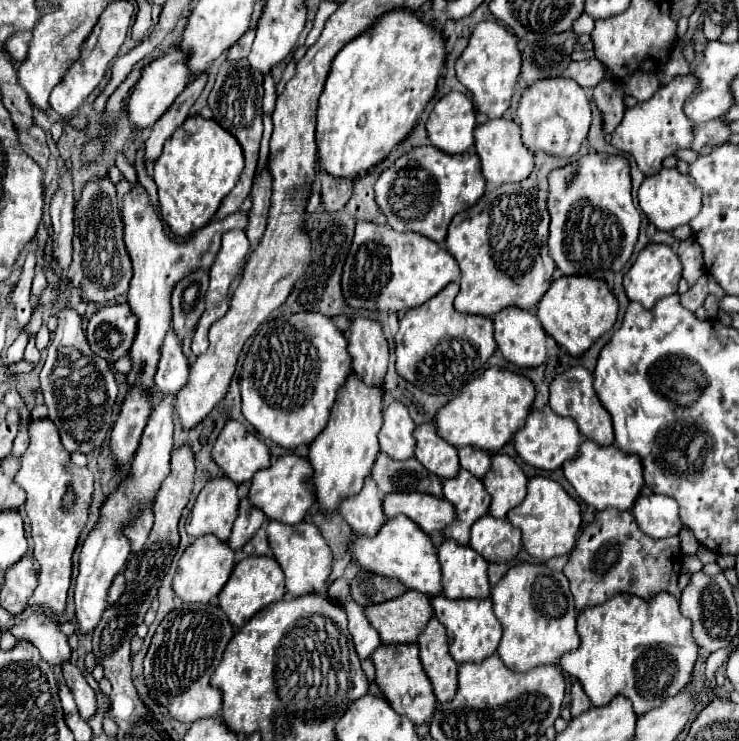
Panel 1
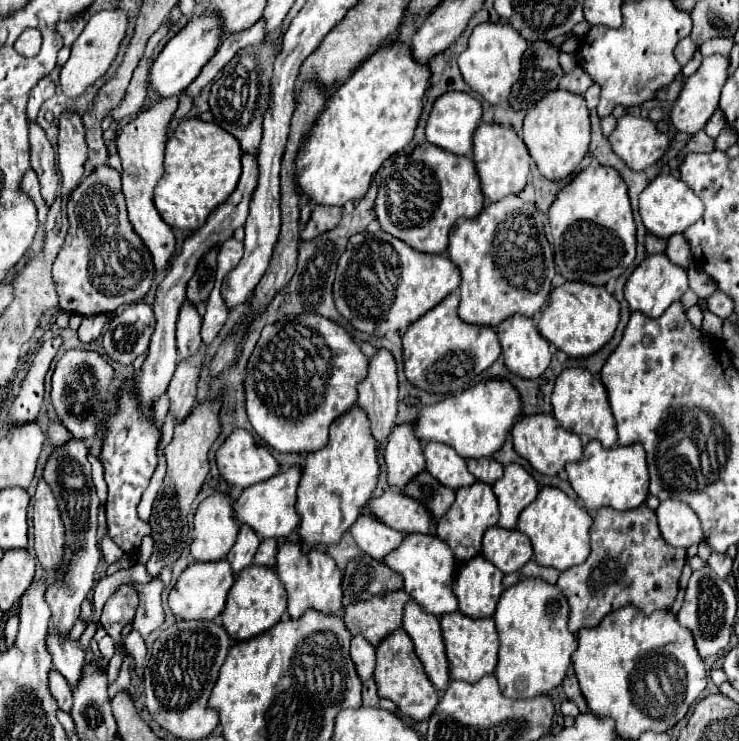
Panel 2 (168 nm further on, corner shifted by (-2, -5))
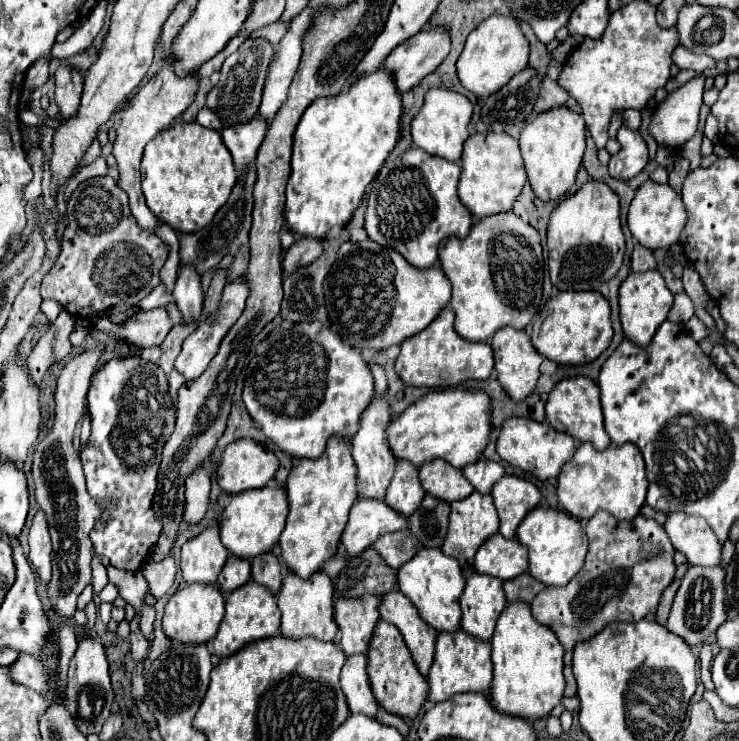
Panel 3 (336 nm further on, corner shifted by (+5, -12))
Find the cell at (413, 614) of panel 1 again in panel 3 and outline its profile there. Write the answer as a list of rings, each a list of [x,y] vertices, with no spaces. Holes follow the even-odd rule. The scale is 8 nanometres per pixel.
[[[340,598],[334,606],[334,620],[340,628],[340,646],[346,656],[366,652],[380,620],[380,598]]]

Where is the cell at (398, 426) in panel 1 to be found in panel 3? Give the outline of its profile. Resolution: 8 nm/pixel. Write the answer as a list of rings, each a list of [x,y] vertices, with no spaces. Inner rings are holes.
[[[396,460],[396,472],[386,490],[386,504],[404,516],[410,516],[424,498],[424,488],[418,480],[418,468],[408,460]]]

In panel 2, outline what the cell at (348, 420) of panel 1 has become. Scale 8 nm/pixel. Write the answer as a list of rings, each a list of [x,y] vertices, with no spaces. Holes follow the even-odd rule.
[[[355,405],[351,411],[333,421],[329,429],[329,443],[321,451],[309,453],[305,459],[295,505],[301,517],[299,537],[303,549],[339,543],[343,533],[349,531],[349,527],[363,513],[363,505],[371,499],[377,475],[379,463],[369,421],[363,409]]]

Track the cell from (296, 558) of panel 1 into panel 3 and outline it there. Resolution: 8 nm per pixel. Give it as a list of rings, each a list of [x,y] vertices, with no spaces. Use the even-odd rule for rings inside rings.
[[[322,570],[314,572],[308,580],[298,578],[294,572],[288,572],[282,580],[282,588],[278,592],[278,608],[282,612],[282,636],[300,638],[300,636],[316,636],[324,642],[336,640],[338,624],[334,622],[334,584],[330,576]]]

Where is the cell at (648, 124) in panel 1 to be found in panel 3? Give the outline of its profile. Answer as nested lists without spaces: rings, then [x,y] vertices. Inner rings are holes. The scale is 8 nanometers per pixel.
[[[622,126],[618,130],[618,142],[620,142],[620,152],[616,156],[612,156],[610,172],[618,180],[630,180],[638,172],[642,172],[642,168],[648,164],[648,160],[650,160],[648,158],[648,146],[642,140],[642,136],[636,130],[630,130],[628,126]],[[618,158],[624,160],[624,170],[620,174],[614,174],[614,162]]]

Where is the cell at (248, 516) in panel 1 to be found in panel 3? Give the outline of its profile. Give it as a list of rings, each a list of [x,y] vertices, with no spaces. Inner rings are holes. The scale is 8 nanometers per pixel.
[[[228,556],[220,576],[218,576],[218,586],[224,594],[240,588],[250,580],[250,562],[240,558],[240,556]]]

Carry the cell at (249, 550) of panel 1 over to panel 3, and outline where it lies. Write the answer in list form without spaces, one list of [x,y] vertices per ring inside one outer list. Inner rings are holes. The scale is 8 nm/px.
[[[270,552],[252,558],[252,580],[278,594],[282,580],[282,566],[278,564],[278,558]]]

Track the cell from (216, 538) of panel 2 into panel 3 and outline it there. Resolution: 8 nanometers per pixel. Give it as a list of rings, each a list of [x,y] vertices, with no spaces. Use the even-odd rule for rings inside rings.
[[[208,526],[204,532],[190,538],[182,546],[182,556],[180,556],[182,576],[188,584],[192,582],[214,584],[226,558],[228,552],[220,542],[220,528]]]

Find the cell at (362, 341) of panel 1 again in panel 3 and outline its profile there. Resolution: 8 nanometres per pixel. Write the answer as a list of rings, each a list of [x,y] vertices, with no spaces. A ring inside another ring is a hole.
[[[388,392],[382,396],[374,394],[370,404],[362,410],[358,432],[352,438],[352,456],[354,456],[356,466],[358,466],[358,494],[360,494],[360,498],[384,500],[384,492],[390,484],[394,464],[396,464],[396,458],[394,458],[394,454],[388,446],[388,440],[386,440],[386,430],[388,430],[390,422],[392,422],[392,414],[390,414]]]

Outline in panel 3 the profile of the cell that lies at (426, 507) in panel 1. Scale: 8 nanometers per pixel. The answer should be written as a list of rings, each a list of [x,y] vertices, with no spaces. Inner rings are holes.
[[[358,500],[350,510],[342,544],[352,556],[368,548],[378,536],[404,530],[406,526],[408,520],[400,512],[394,512],[384,500]]]

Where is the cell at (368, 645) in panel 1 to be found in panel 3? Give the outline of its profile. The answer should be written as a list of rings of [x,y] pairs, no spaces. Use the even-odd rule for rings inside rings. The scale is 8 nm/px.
[[[352,654],[346,658],[340,674],[340,686],[346,694],[348,706],[352,714],[366,714],[370,718],[376,716],[378,702],[370,690],[370,680],[366,676],[366,654]]]

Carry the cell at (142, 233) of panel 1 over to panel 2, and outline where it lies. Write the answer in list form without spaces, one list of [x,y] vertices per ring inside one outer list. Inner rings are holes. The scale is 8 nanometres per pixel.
[[[179,97],[159,99],[155,105],[141,109],[129,123],[121,123],[119,135],[115,139],[117,153],[121,155],[123,161],[121,175],[123,175],[123,193],[129,209],[129,221],[133,223],[135,233],[143,239],[143,243],[151,251],[157,273],[165,269],[169,257],[175,251],[176,243],[172,227],[161,219],[153,203],[153,189],[163,175],[163,153],[165,153],[169,123],[173,119],[173,113],[177,111],[177,105],[179,105]]]

